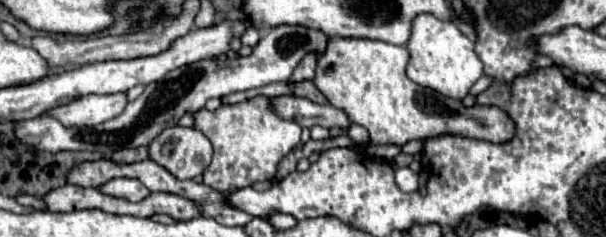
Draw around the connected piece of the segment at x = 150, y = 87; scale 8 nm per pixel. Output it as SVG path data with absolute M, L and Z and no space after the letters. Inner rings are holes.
M278 25L268 29L258 45L254 47L252 55L240 59L204 59L196 61L186 67L178 67L168 71L160 81L148 83L144 93L126 105L126 109L96 127L64 127L60 121L52 117L34 117L28 121L20 121L16 127L16 137L24 141L24 145L32 145L34 149L44 149L50 153L58 151L98 151L104 157L110 157L118 149L126 147L140 147L150 145L164 129L178 123L184 113L196 113L206 105L212 97L222 97L236 91L248 91L254 87L262 87L276 81L288 81L294 67L308 55L316 53L318 57L326 51L330 37L318 29L308 29L300 25Z

